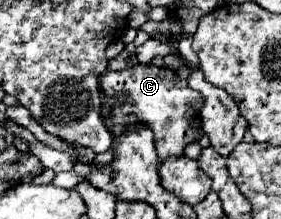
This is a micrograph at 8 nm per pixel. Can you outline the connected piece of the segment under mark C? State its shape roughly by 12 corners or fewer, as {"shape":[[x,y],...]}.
{"shape":[[153,64],[99,76],[115,104],[107,130],[147,124],[159,162],[203,134],[203,96]]}

